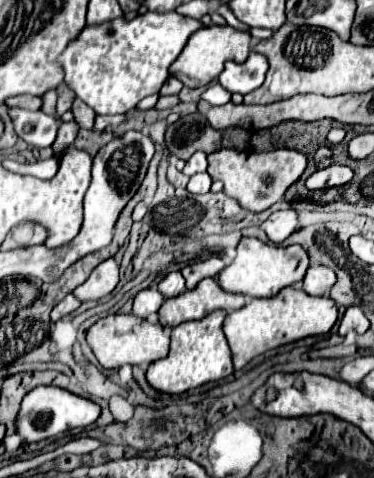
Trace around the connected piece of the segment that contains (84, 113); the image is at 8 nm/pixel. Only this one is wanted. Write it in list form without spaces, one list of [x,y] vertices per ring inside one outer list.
[[[79,98],[73,102],[73,114],[75,114],[75,120],[79,122],[79,126],[83,126],[83,128],[87,128],[87,130],[91,130],[93,128],[93,124],[95,124],[95,114],[93,114],[93,110],[87,106],[87,104],[83,104]]]

